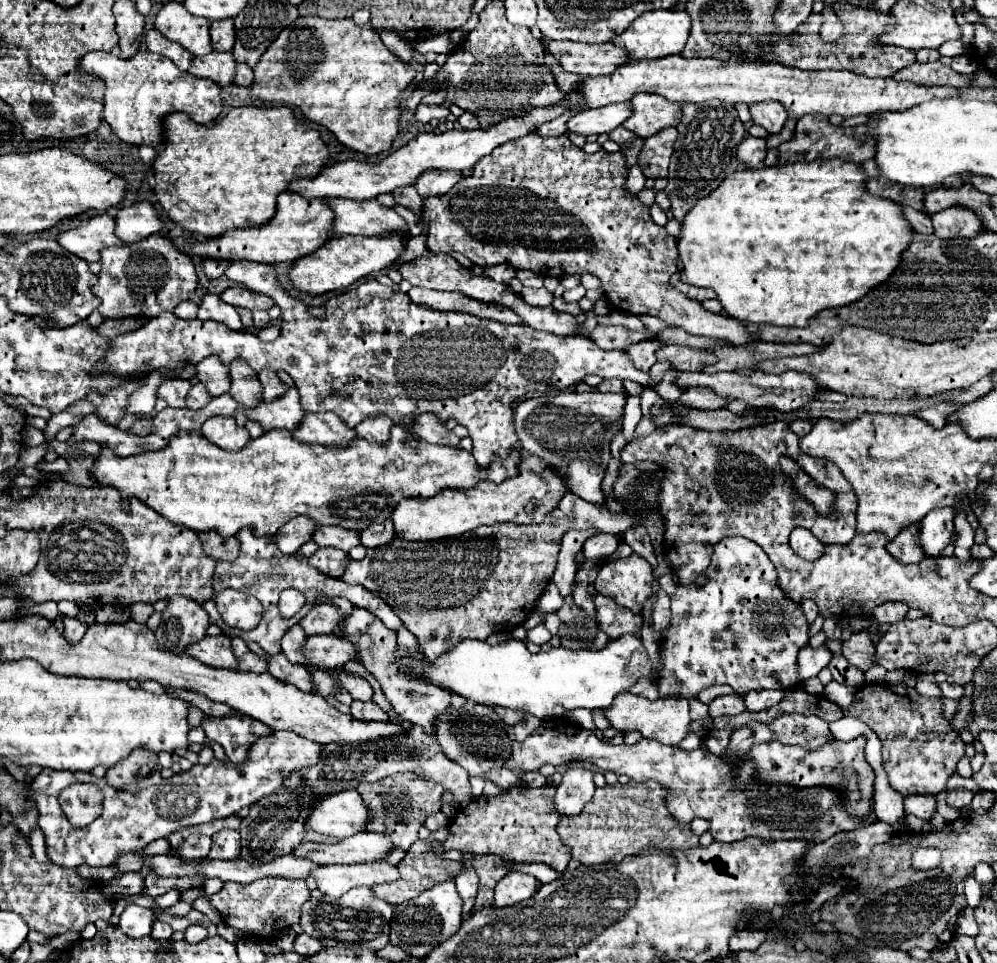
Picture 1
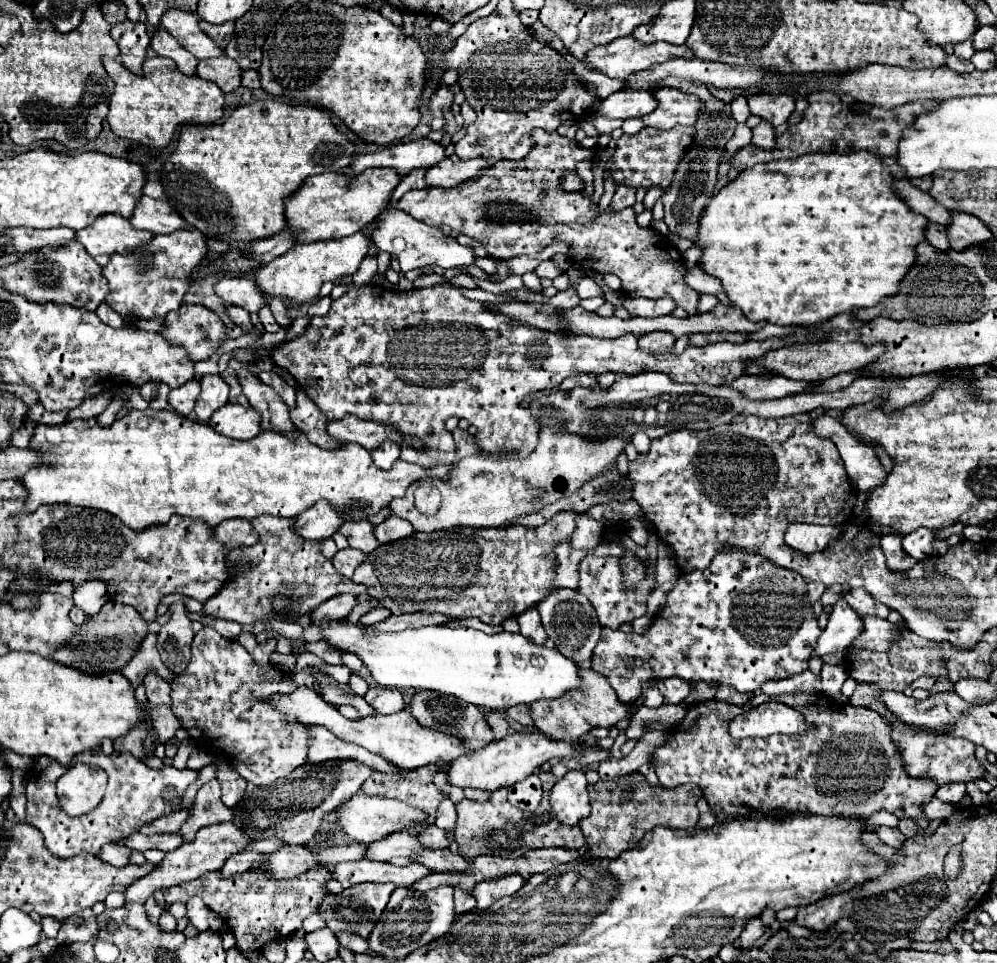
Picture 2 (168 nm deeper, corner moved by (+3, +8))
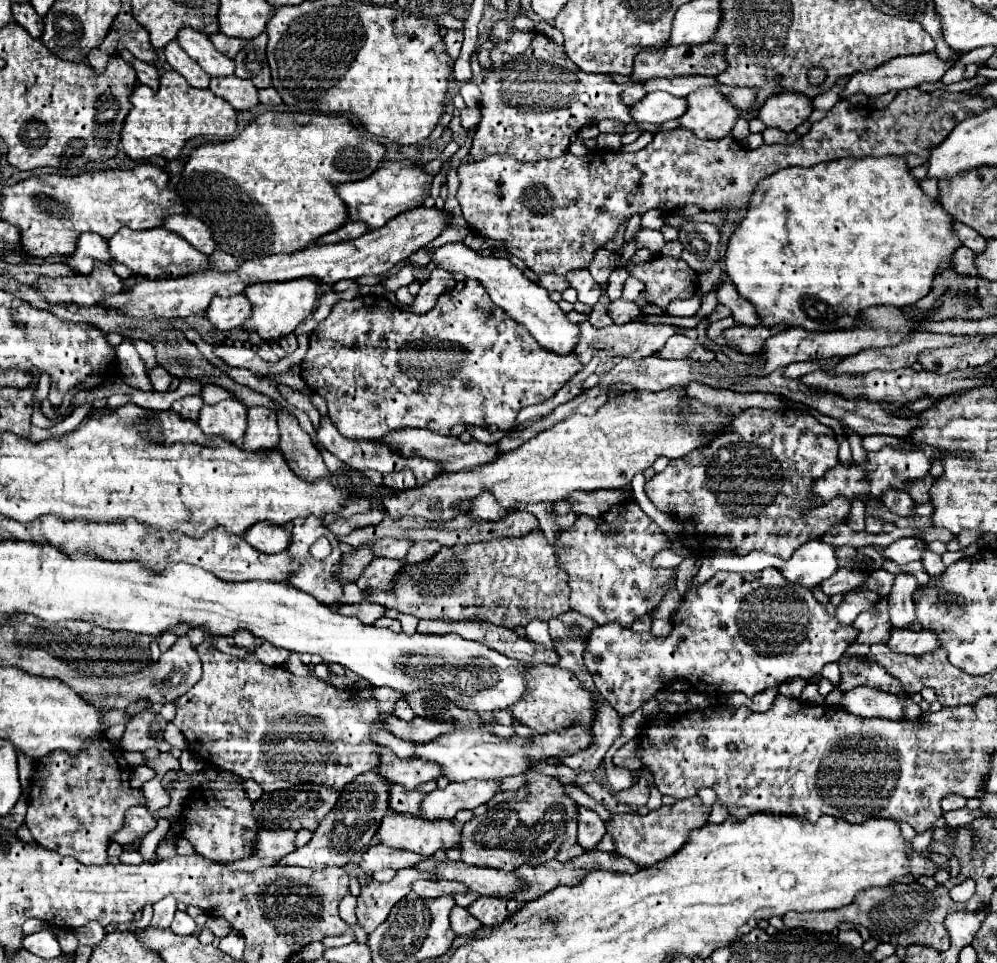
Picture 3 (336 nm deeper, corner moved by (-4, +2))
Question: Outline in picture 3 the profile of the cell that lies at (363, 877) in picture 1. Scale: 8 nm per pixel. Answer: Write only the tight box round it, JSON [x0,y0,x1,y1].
[417,880,469,898]

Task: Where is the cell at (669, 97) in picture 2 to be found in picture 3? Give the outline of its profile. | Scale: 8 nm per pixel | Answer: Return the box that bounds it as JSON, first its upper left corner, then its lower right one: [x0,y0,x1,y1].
[679,88,741,138]

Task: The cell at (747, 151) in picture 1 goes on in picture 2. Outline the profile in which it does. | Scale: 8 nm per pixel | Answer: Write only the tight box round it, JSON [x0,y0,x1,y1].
[752,122,774,150]

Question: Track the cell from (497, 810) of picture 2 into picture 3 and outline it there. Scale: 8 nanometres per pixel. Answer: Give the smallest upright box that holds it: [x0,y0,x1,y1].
[461,772,585,870]

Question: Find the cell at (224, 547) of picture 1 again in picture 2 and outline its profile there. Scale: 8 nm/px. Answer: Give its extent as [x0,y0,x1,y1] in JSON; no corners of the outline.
[212,520,258,548]

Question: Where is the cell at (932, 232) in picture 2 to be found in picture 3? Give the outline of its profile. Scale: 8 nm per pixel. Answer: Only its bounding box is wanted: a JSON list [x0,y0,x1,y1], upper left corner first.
[953,246,979,276]

